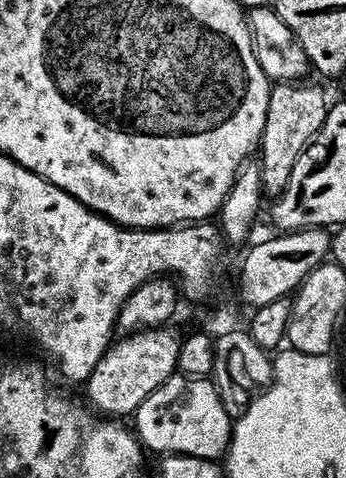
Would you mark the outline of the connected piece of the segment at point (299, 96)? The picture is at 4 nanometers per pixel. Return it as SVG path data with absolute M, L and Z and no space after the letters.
M276 83L271 86L266 111L266 127L260 136L258 146L258 164L264 192L275 199L286 187L290 179L290 171L294 171L294 163L298 163L298 155L312 142L316 132L322 127L330 105L324 102L324 93L316 85L308 83Z

